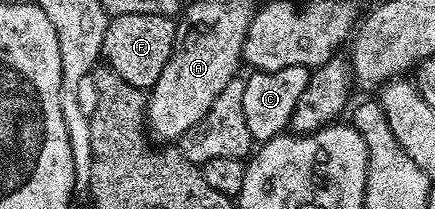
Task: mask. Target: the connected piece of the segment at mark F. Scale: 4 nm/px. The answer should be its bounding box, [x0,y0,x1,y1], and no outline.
[102,16,175,91]

